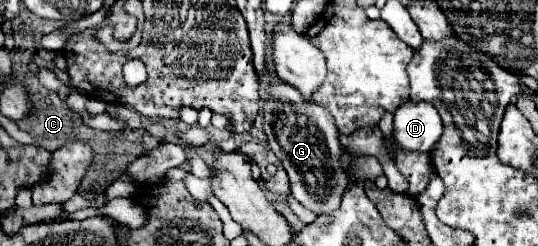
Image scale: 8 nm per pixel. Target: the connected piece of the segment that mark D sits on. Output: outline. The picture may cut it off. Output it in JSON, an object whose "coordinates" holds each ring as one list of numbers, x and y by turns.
{"coordinates":[[407,101,395,111,393,137,385,141,387,151,431,151,443,133,441,117,431,103]]}

